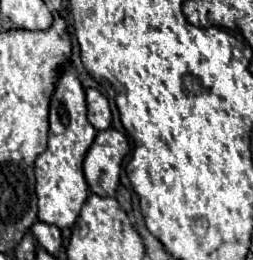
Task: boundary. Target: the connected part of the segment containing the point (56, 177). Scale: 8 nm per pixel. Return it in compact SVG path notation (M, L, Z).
M67 68L59 76L59 84L51 98L49 108L49 146L35 160L35 178L37 178L37 202L39 202L39 220L53 224L57 228L71 228L81 212L83 202L89 196L89 184L83 174L83 158L93 144L97 130L87 120L85 90L79 78Z

